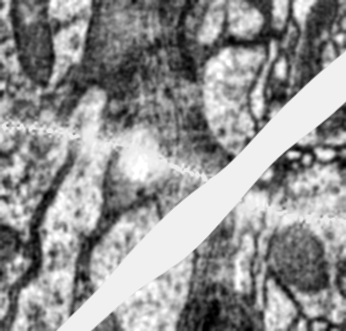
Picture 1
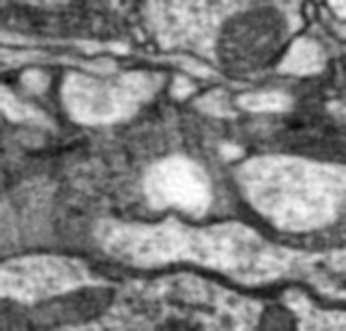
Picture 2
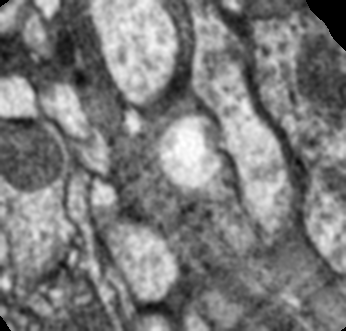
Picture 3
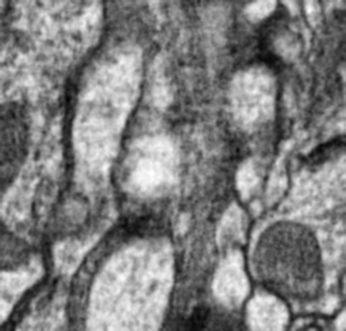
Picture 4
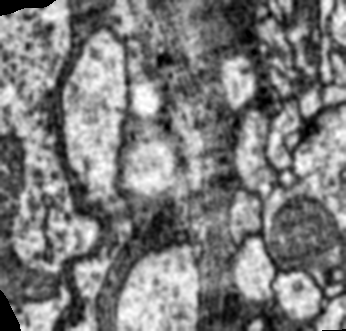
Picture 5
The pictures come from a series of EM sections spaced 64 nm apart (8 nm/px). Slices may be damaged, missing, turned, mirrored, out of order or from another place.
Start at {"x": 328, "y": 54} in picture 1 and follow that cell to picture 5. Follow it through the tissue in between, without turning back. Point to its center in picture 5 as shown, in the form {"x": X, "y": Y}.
{"x": 345, "y": 31}

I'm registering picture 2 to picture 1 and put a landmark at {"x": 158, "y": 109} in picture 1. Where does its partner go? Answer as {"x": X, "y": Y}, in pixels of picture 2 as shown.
{"x": 126, "y": 170}

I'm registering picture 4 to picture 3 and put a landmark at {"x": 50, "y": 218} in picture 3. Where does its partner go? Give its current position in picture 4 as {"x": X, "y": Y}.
{"x": 304, "y": 193}

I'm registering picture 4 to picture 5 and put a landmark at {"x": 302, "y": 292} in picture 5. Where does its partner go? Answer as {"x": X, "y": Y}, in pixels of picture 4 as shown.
{"x": 273, "y": 316}

